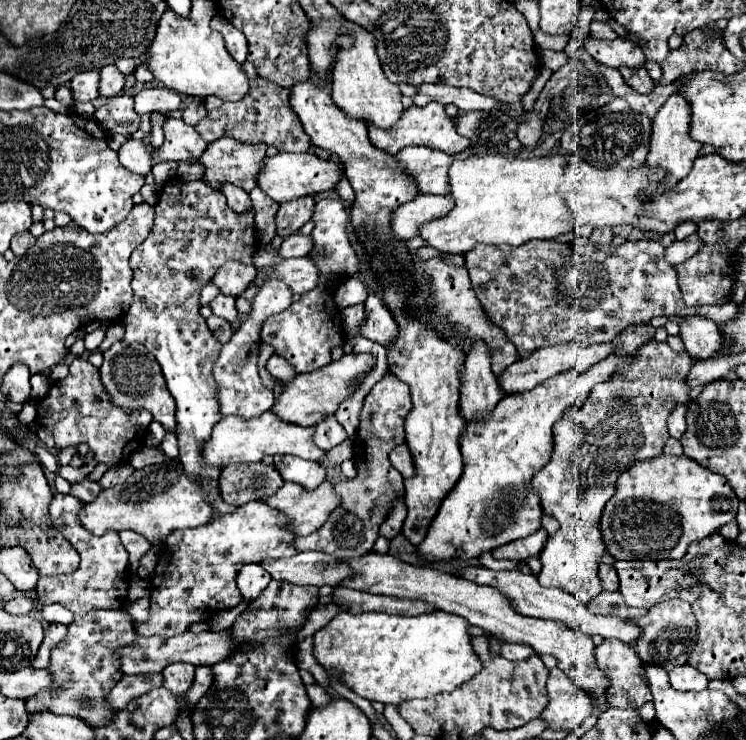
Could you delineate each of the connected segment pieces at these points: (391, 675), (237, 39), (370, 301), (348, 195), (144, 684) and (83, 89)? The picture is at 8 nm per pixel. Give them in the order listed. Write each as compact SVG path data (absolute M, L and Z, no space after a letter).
M445 611L419 617L339 613L313 635L313 655L325 671L339 671L333 677L357 695L383 705L399 705L427 695L449 693L481 669L467 627L469 623L461 617Z
M213 17L211 19L211 29L219 31L225 39L225 45L227 45L227 51L231 53L231 57L237 61L237 63L243 63L247 59L247 41L245 41L245 35L235 29L229 21L225 21L223 17Z
M377 295L367 297L367 301L365 301L365 319L363 319L359 331L365 339L377 341L385 347L397 335L397 323L395 323L389 309L385 309L383 301Z
M343 175L343 179L341 179L341 183L337 185L337 195L339 195L339 199L345 201L347 205L351 205L353 199L355 199L355 193L353 193L353 189L351 189L351 185L349 185L349 181L347 181L345 175Z
M153 673L153 675L123 675L123 679L109 693L107 703L117 711L125 709L125 705L131 699L135 699L135 697L139 697L143 693L149 693L151 689L159 687L161 683L163 683L161 673Z
M97 71L79 73L77 77L73 77L73 81L69 81L73 99L75 101L93 101L93 99L97 99L99 97L97 83L99 83L99 73Z

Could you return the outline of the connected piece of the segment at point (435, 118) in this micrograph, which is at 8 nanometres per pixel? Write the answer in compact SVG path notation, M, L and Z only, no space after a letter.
M429 103L425 107L417 107L417 105L411 105L409 109L405 109L401 113L401 121L397 121L397 125L393 125L393 129L389 133L385 133L383 129L373 129L373 125L369 127L369 139L371 143L381 149L381 151L387 151L387 153L399 153L403 147L409 147L409 145L423 145L423 147L429 147L429 149L437 149L437 151L443 151L447 155L457 155L461 151L465 151L471 141L461 137L457 131L455 131L455 125L453 121L445 115L445 107L439 105L439 103Z

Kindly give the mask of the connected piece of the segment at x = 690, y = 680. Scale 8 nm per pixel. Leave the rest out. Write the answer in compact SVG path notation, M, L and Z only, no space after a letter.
M679 665L671 669L669 679L673 689L677 691L701 691L701 689L707 689L707 683L709 683L707 677L691 665Z

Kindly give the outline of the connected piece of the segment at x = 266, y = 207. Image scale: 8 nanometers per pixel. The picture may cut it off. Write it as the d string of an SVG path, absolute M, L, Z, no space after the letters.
M255 187L249 195L251 195L253 211L257 217L257 237L261 245L267 245L275 237L275 213L279 205L271 197L265 197L265 193L261 193L259 187Z

